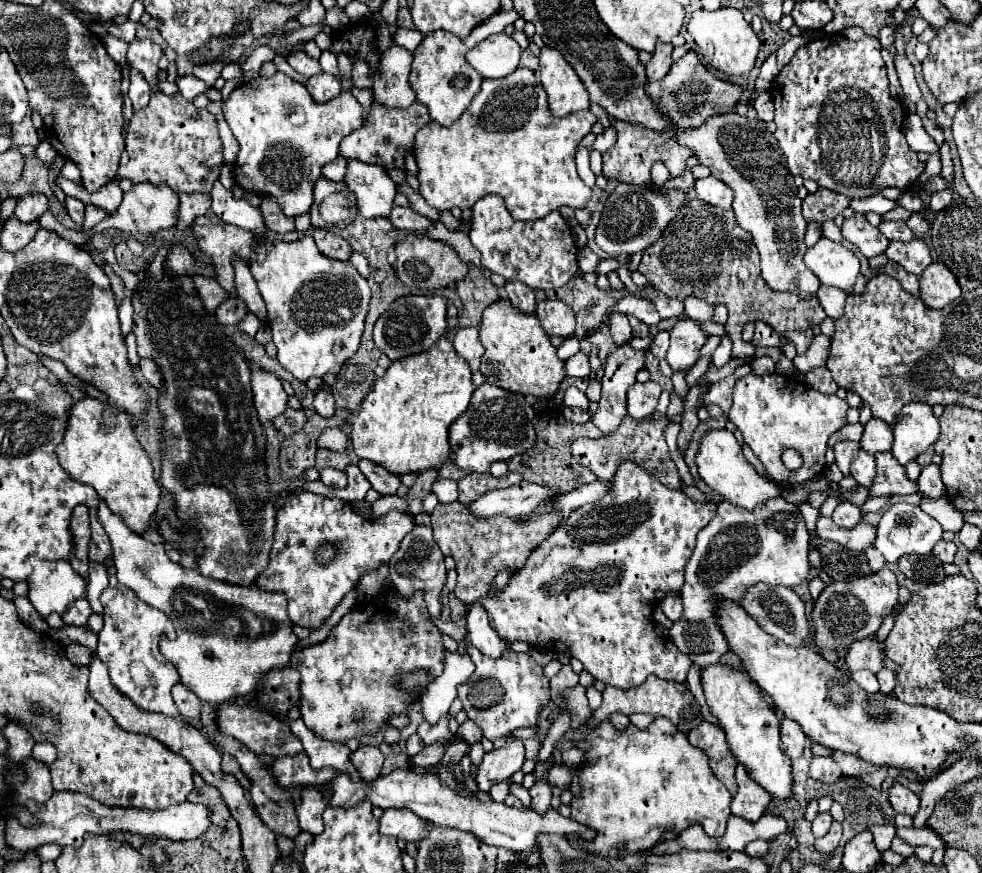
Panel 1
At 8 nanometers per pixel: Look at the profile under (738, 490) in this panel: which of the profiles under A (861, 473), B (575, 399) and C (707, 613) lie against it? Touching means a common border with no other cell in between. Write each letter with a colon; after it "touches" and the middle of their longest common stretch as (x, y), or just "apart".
A: apart
B: apart
C: touches (752, 508)

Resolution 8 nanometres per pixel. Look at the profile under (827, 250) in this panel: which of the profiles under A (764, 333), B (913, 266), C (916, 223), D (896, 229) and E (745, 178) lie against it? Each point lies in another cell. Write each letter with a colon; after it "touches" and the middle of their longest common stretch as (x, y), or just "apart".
A: apart
B: apart
C: apart
D: apart
E: touches (810, 269)

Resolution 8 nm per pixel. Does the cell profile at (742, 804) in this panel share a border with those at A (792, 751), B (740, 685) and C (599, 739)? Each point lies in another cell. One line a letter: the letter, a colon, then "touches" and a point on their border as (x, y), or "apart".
A: apart
B: touches (756, 781)
C: touches (730, 806)

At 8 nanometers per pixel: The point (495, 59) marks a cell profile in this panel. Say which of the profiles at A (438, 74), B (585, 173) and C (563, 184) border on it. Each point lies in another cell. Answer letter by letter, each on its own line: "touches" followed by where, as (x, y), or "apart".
A: touches (474, 47)
B: apart
C: touches (502, 77)

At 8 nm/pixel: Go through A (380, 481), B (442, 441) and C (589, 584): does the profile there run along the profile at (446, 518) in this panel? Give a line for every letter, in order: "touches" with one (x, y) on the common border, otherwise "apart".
A: apart
B: apart
C: touches (540, 546)

